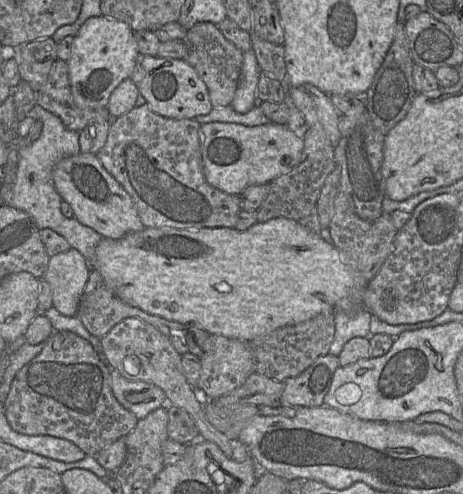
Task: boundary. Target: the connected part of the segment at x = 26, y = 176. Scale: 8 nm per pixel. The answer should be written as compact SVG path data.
M38 103L29 116L43 123L41 135L31 145L19 149L19 161L16 180L11 191L9 205L29 214L39 229L49 228L63 236L71 248L78 250L87 262L91 263L96 247L104 238L92 228L81 224L75 217L67 218L61 213L63 199L56 191L52 172L62 159L80 153L80 132L68 129L55 114L44 109Z

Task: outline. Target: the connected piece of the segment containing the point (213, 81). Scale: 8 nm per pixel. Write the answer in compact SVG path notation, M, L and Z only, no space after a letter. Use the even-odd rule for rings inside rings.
M199 22L190 28L182 40L185 45L184 59L205 82L214 108L224 108L231 104L241 74L244 52L225 38L216 24Z

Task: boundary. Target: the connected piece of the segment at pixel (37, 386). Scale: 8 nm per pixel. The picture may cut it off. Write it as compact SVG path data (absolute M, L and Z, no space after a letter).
M53 331L41 352L18 371L4 413L18 433L63 438L93 457L130 433L139 420L113 395L109 370L91 343L70 331Z

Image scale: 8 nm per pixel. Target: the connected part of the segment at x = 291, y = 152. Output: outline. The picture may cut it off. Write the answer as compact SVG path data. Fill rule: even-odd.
M211 122L201 125L200 131L205 178L214 188L231 195L240 195L248 186L271 183L289 173L300 162L304 150L303 138L296 135L287 125L268 123L244 126L236 123Z

